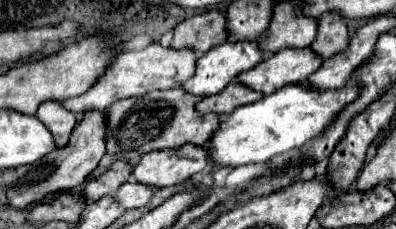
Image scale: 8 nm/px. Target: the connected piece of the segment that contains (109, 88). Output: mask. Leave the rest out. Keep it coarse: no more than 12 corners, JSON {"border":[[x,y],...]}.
{"border":[[160,44],[120,52],[70,112],[180,86],[196,56]]}

